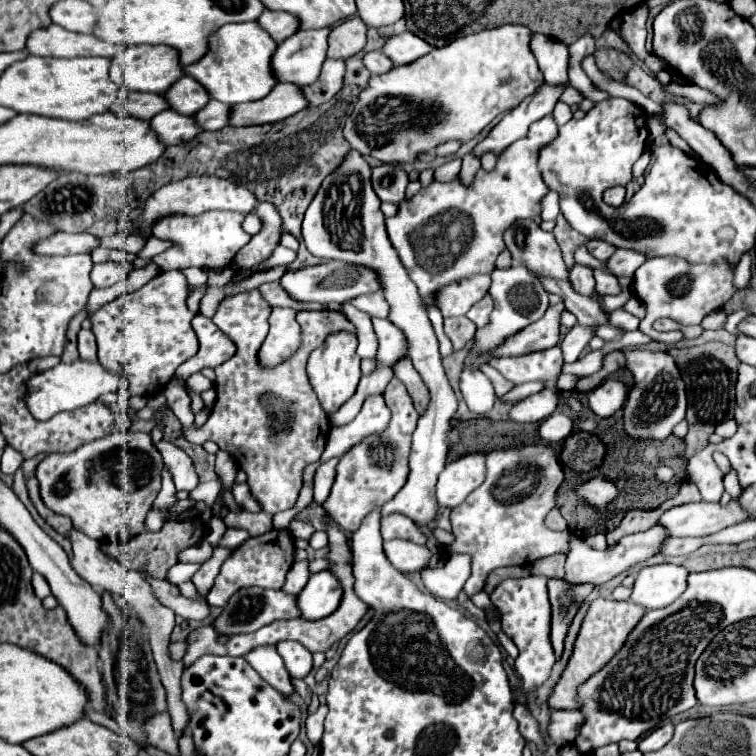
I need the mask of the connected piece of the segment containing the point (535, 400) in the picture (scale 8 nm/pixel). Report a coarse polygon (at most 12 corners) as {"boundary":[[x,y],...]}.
{"boundary":[[545,388],[509,410],[513,422],[536,423],[557,408],[559,390]]}

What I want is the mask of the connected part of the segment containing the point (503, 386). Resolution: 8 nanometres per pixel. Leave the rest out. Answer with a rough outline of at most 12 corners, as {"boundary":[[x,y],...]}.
{"boundary":[[489,364],[481,366],[481,372],[489,376],[495,394],[503,396],[513,388],[495,368]]}

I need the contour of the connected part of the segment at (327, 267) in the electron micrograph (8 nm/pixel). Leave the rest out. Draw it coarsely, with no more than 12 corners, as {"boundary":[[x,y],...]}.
{"boundary":[[339,260],[287,270],[297,302],[343,304],[381,288],[373,270]]}

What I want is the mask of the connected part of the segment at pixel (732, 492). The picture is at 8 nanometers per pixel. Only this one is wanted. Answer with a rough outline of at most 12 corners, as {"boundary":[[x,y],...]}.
{"boundary":[[733,470],[723,478],[725,492],[731,498],[741,494],[737,474]]}

